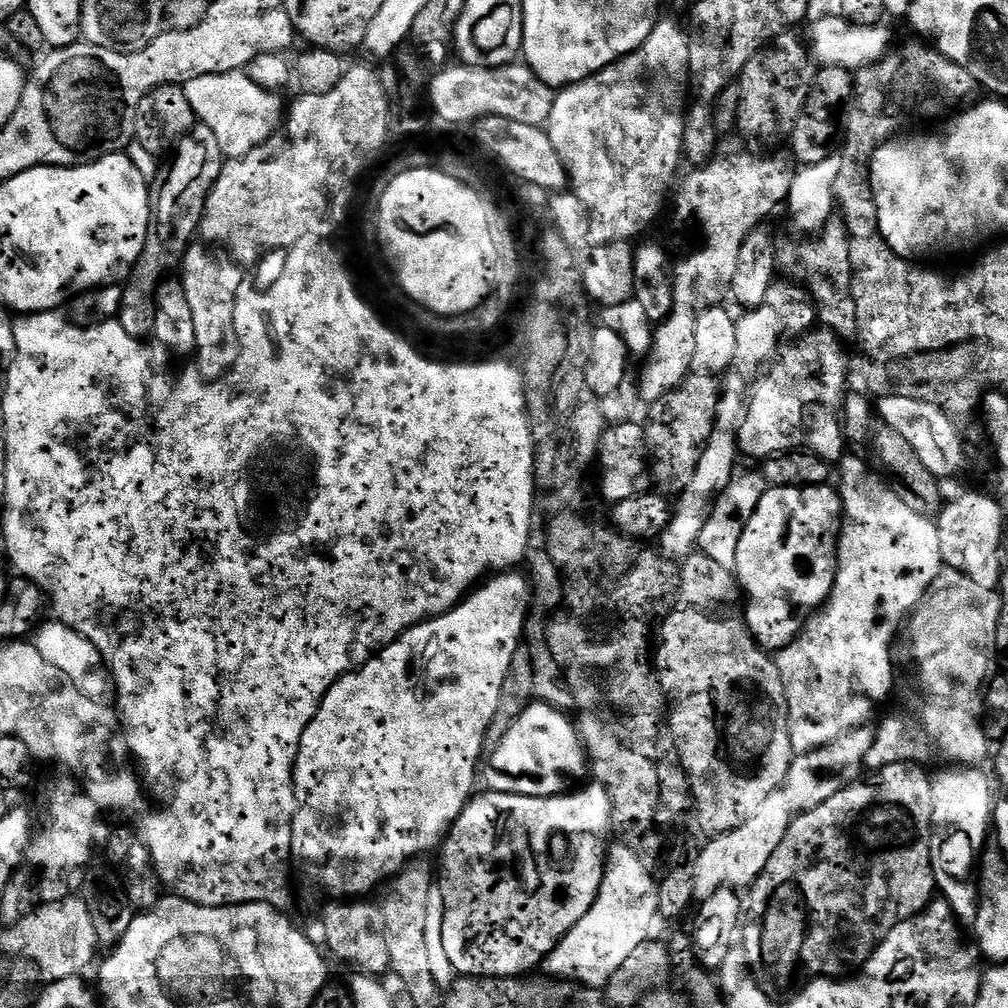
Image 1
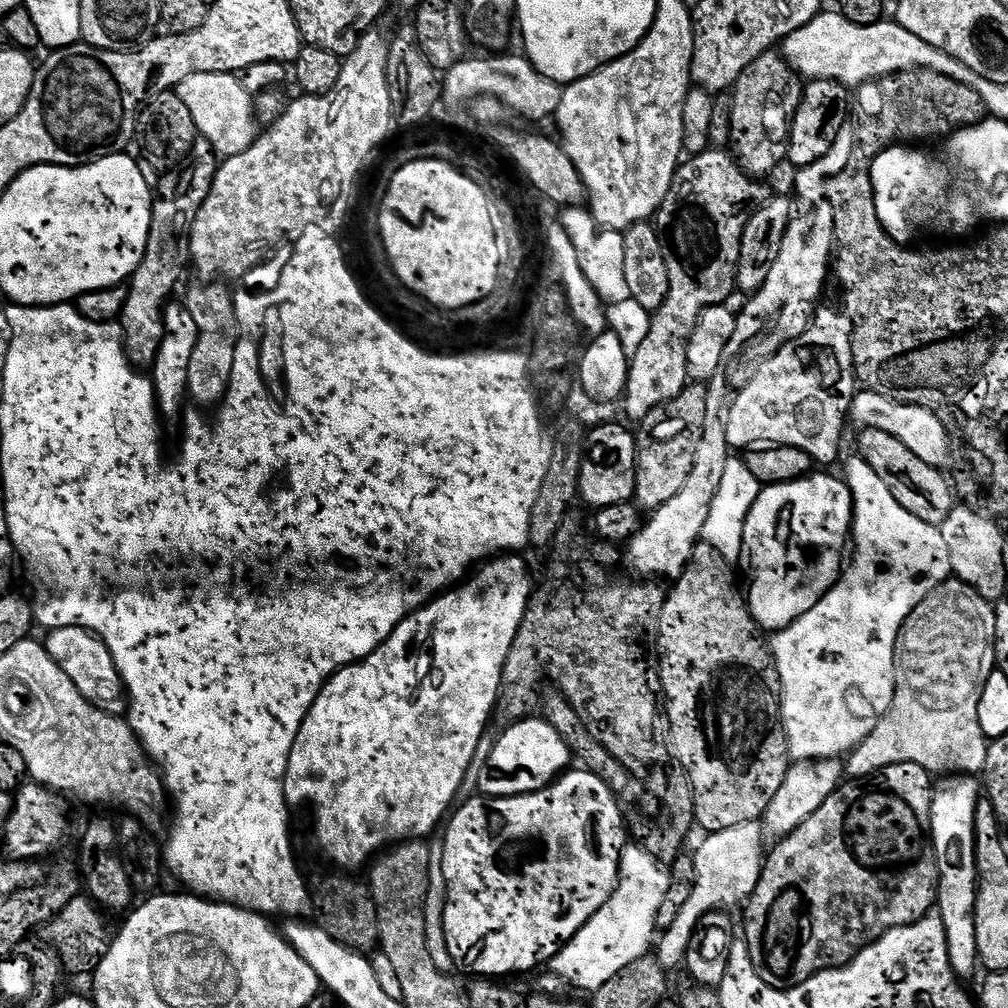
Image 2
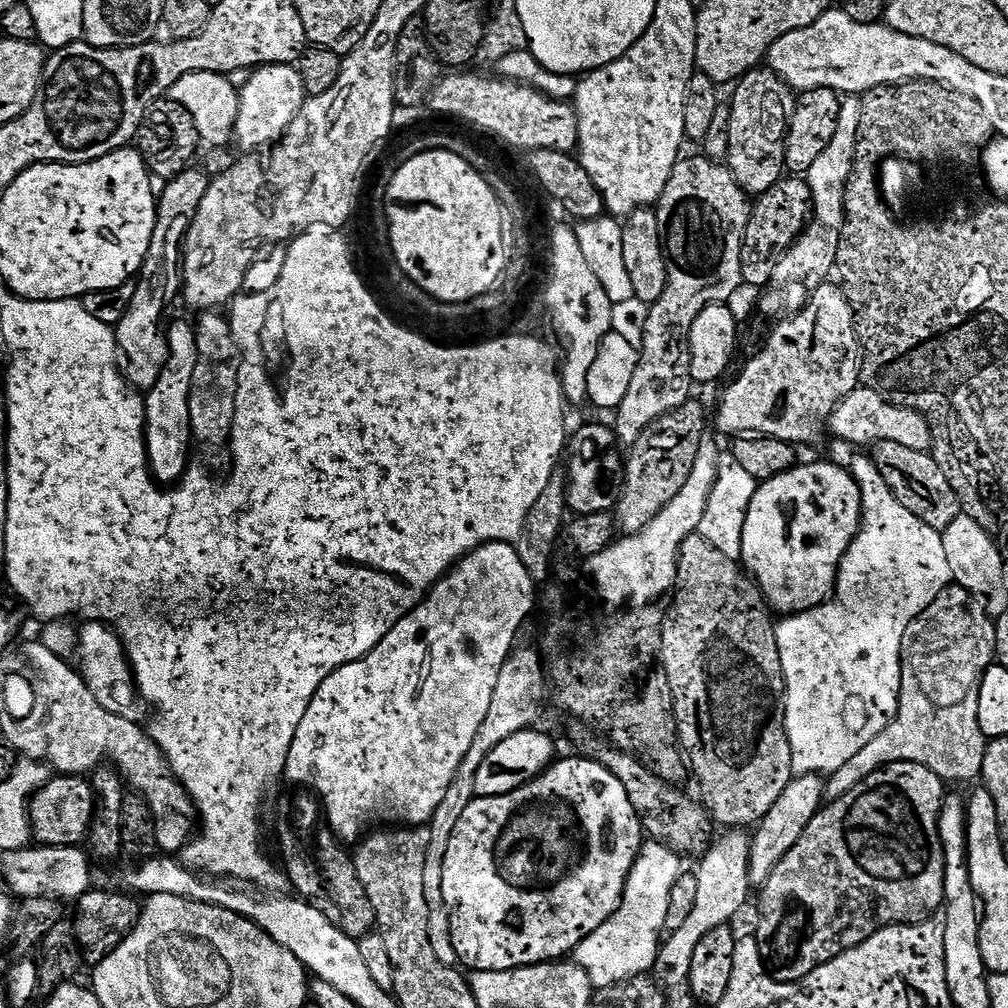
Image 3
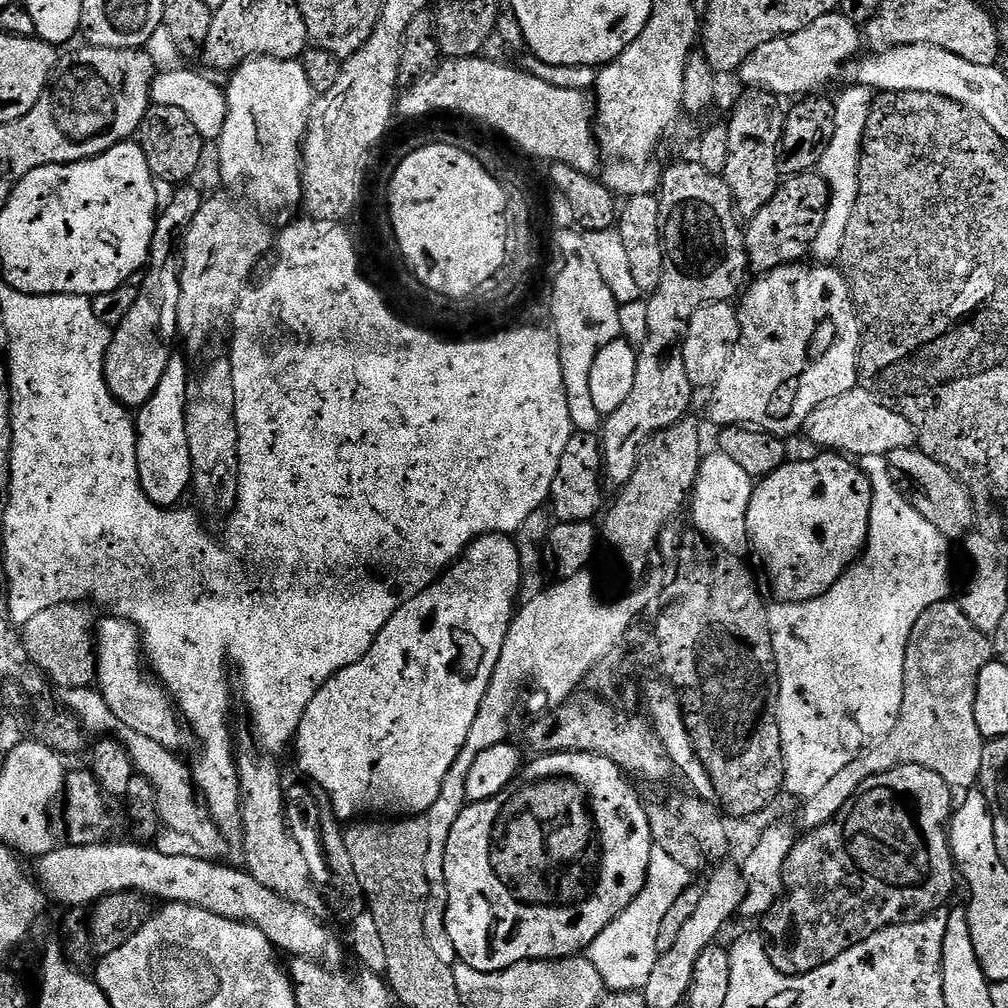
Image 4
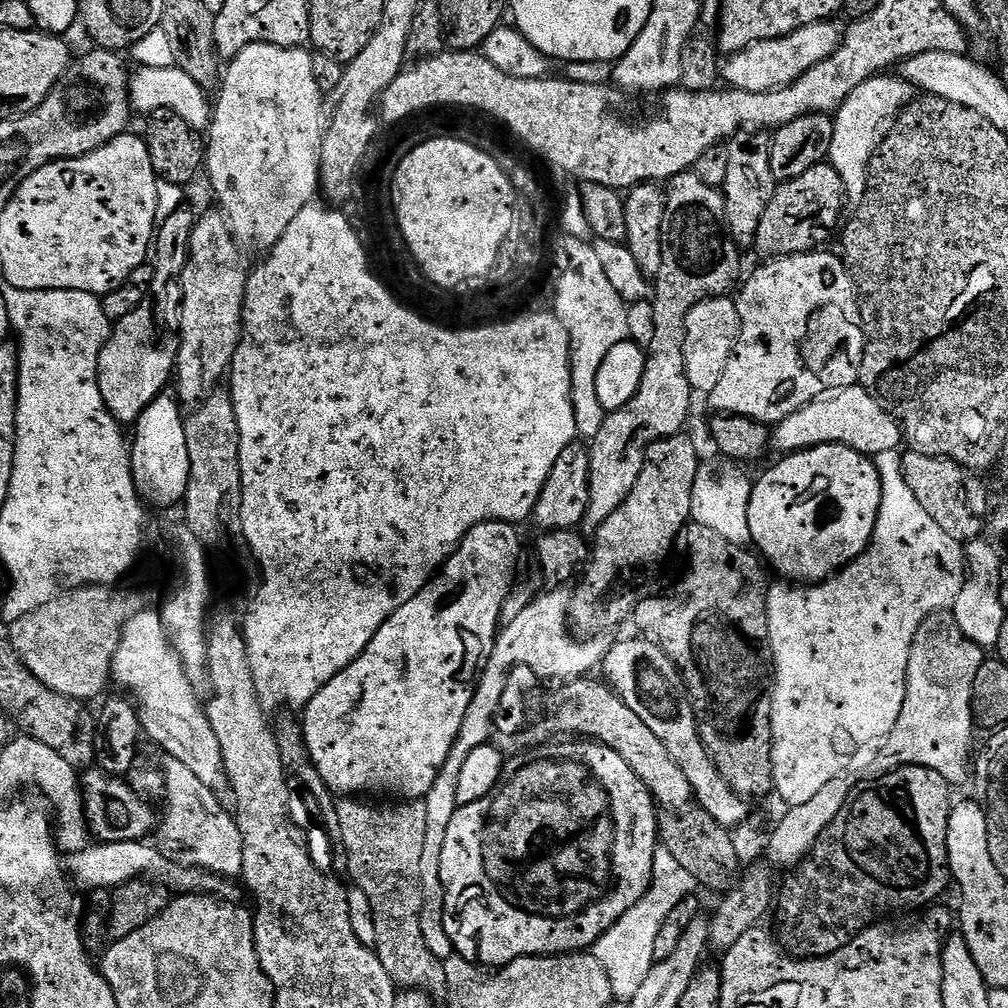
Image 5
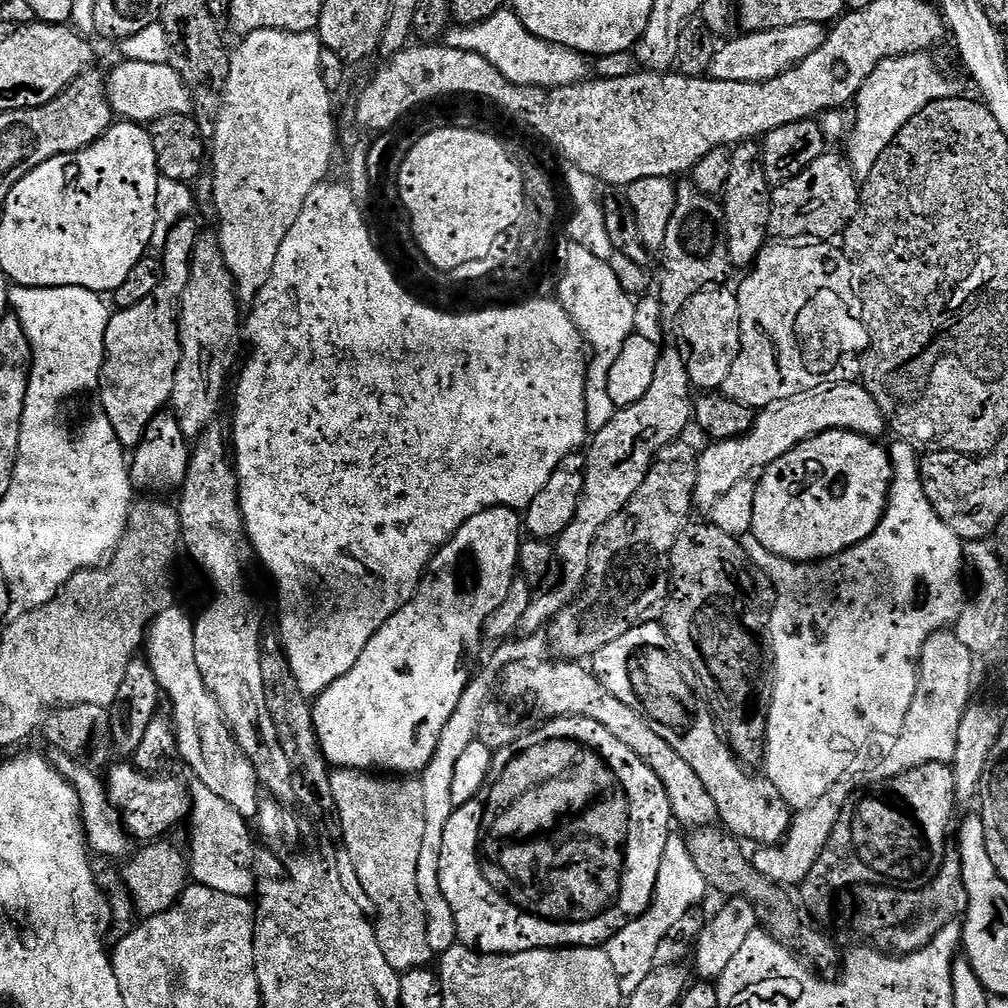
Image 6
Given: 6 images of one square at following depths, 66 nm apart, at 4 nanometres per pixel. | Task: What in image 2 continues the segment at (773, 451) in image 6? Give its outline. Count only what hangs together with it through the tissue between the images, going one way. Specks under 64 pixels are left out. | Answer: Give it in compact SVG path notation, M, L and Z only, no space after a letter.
M860 390L852 400L850 420L851 423L857 424L857 429L883 430L884 433L891 434L893 438L898 438L898 442L914 450L914 454L918 454L918 458L922 458L922 462L930 466L941 470L949 467L952 445L948 443L948 432L938 417L922 406L903 404L900 400L891 400L882 394Z

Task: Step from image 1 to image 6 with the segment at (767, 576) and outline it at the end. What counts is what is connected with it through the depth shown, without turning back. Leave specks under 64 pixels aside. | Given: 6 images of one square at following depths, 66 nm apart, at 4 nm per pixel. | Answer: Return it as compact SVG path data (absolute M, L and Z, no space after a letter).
M823 432L794 446L790 454L763 469L760 478L755 485L751 535L782 559L811 564L845 552L874 534L888 508L892 459L888 456L888 448L871 436L859 436L856 432Z

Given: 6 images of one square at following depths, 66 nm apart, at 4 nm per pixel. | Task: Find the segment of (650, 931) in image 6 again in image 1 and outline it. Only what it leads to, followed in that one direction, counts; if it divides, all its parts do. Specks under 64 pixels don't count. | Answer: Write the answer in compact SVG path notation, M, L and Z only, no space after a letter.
M613 843L606 852L606 863L604 866L604 877L598 898L594 906L580 919L563 938L558 942L558 946L544 961L542 968L549 977L559 978L564 982L575 982L590 988L603 989L608 983L608 979L630 958L633 950L638 950L644 940L649 939L652 928L652 919L657 919L657 908L659 898L657 896L657 881L652 881L653 873L644 867L644 863L634 854L634 850L627 848L625 844Z

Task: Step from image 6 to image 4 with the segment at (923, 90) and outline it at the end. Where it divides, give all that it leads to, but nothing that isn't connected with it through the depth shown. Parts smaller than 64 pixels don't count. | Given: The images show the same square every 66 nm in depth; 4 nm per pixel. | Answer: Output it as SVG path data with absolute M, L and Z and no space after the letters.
M853 83L851 87L840 97L835 97L834 138L830 138L818 165L818 175L824 181L826 189L828 209L812 243L810 256L820 266L832 266L839 261L842 242L846 238L846 226L850 224L850 214L854 214L854 206L858 198L860 151L864 145L868 115L872 113L874 92L873 89L858 83Z

